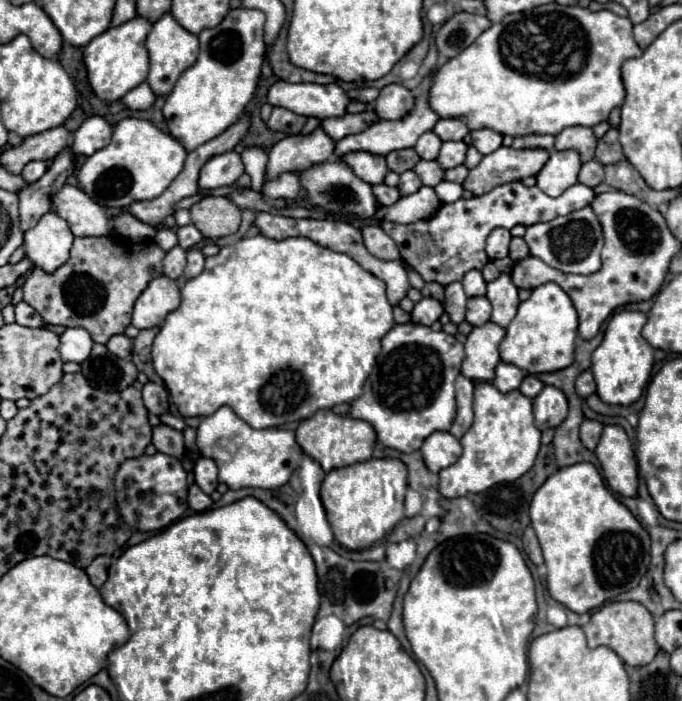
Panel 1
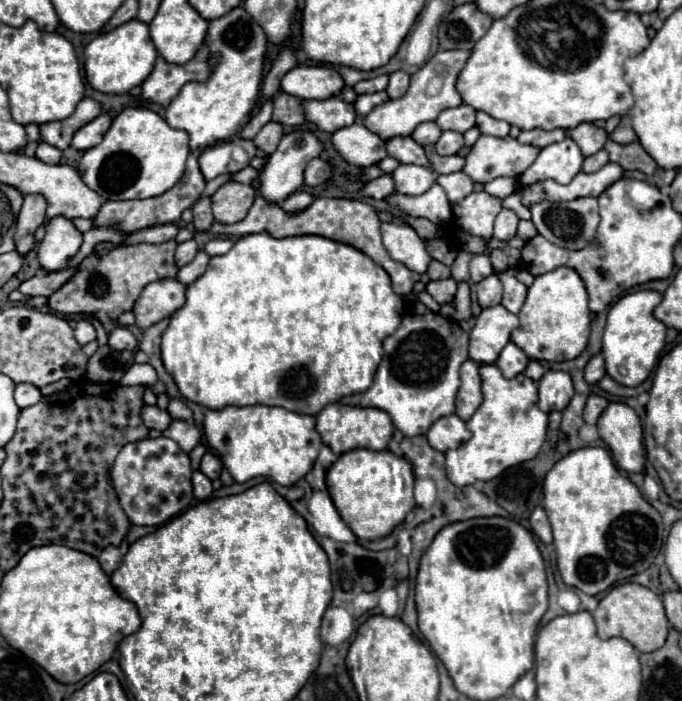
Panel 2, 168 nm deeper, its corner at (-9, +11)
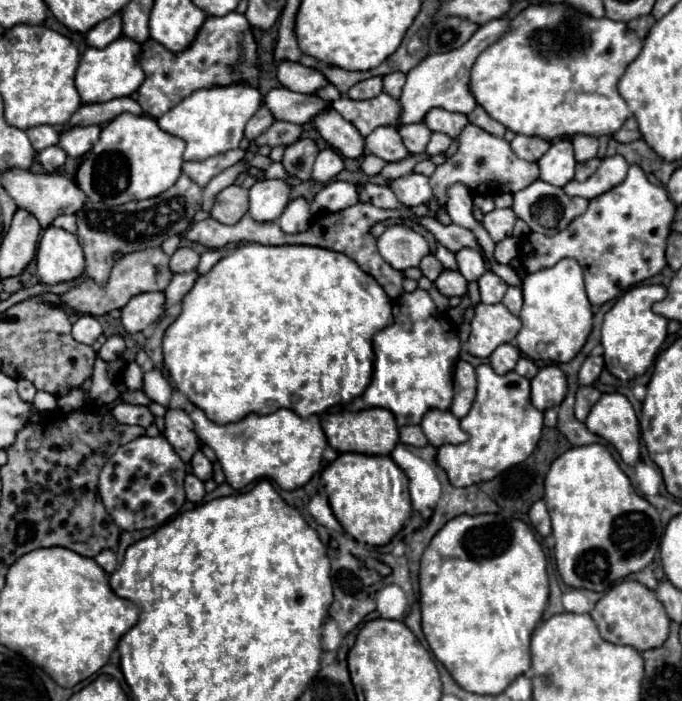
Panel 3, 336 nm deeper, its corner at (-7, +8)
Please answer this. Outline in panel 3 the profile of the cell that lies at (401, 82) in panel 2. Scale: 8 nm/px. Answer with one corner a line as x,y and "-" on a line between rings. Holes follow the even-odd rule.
390,73
390,75
384,77
384,91
386,91
390,97
398,99
400,93
402,93
404,81
406,81
406,75
404,75
404,73

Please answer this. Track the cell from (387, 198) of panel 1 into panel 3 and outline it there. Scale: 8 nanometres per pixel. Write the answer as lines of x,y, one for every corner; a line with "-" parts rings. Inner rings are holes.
334,181
334,183
326,185
316,195
316,199
310,205
310,211
312,211
312,215
320,213
320,209
328,211
328,213
336,213
336,211
342,211
350,205
356,205
358,201
360,199
358,199
358,187
356,185
344,183
344,181

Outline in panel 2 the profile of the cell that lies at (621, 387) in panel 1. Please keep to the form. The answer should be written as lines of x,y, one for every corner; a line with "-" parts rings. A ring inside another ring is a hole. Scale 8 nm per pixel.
636,290
624,294
608,310
608,320
602,336
602,356
610,378
624,386
638,386
654,370
666,340
666,326
654,318
654,308
660,304
662,294
656,290

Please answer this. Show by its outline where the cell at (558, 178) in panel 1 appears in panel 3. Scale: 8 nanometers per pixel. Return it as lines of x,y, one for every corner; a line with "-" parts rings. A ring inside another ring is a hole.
556,141
552,147
540,157
540,179
552,183
556,187
564,187
568,181
574,179
574,151
570,141

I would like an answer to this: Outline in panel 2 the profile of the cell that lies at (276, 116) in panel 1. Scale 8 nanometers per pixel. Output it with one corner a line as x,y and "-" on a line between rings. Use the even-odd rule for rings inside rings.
280,96
274,98
274,112
272,120
286,124
286,126
298,126
304,122
304,112
300,102
280,102

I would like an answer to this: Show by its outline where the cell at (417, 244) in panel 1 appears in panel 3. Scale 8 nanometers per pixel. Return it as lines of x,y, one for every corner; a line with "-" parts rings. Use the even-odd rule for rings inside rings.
614,155
614,157
602,159
596,173
592,177
588,177
584,183
570,181
562,189
566,195
572,195
572,197
578,195
584,199
594,199
596,195
602,195
604,191
610,191
612,187
622,183
626,173
628,173
628,163
624,161
624,157

